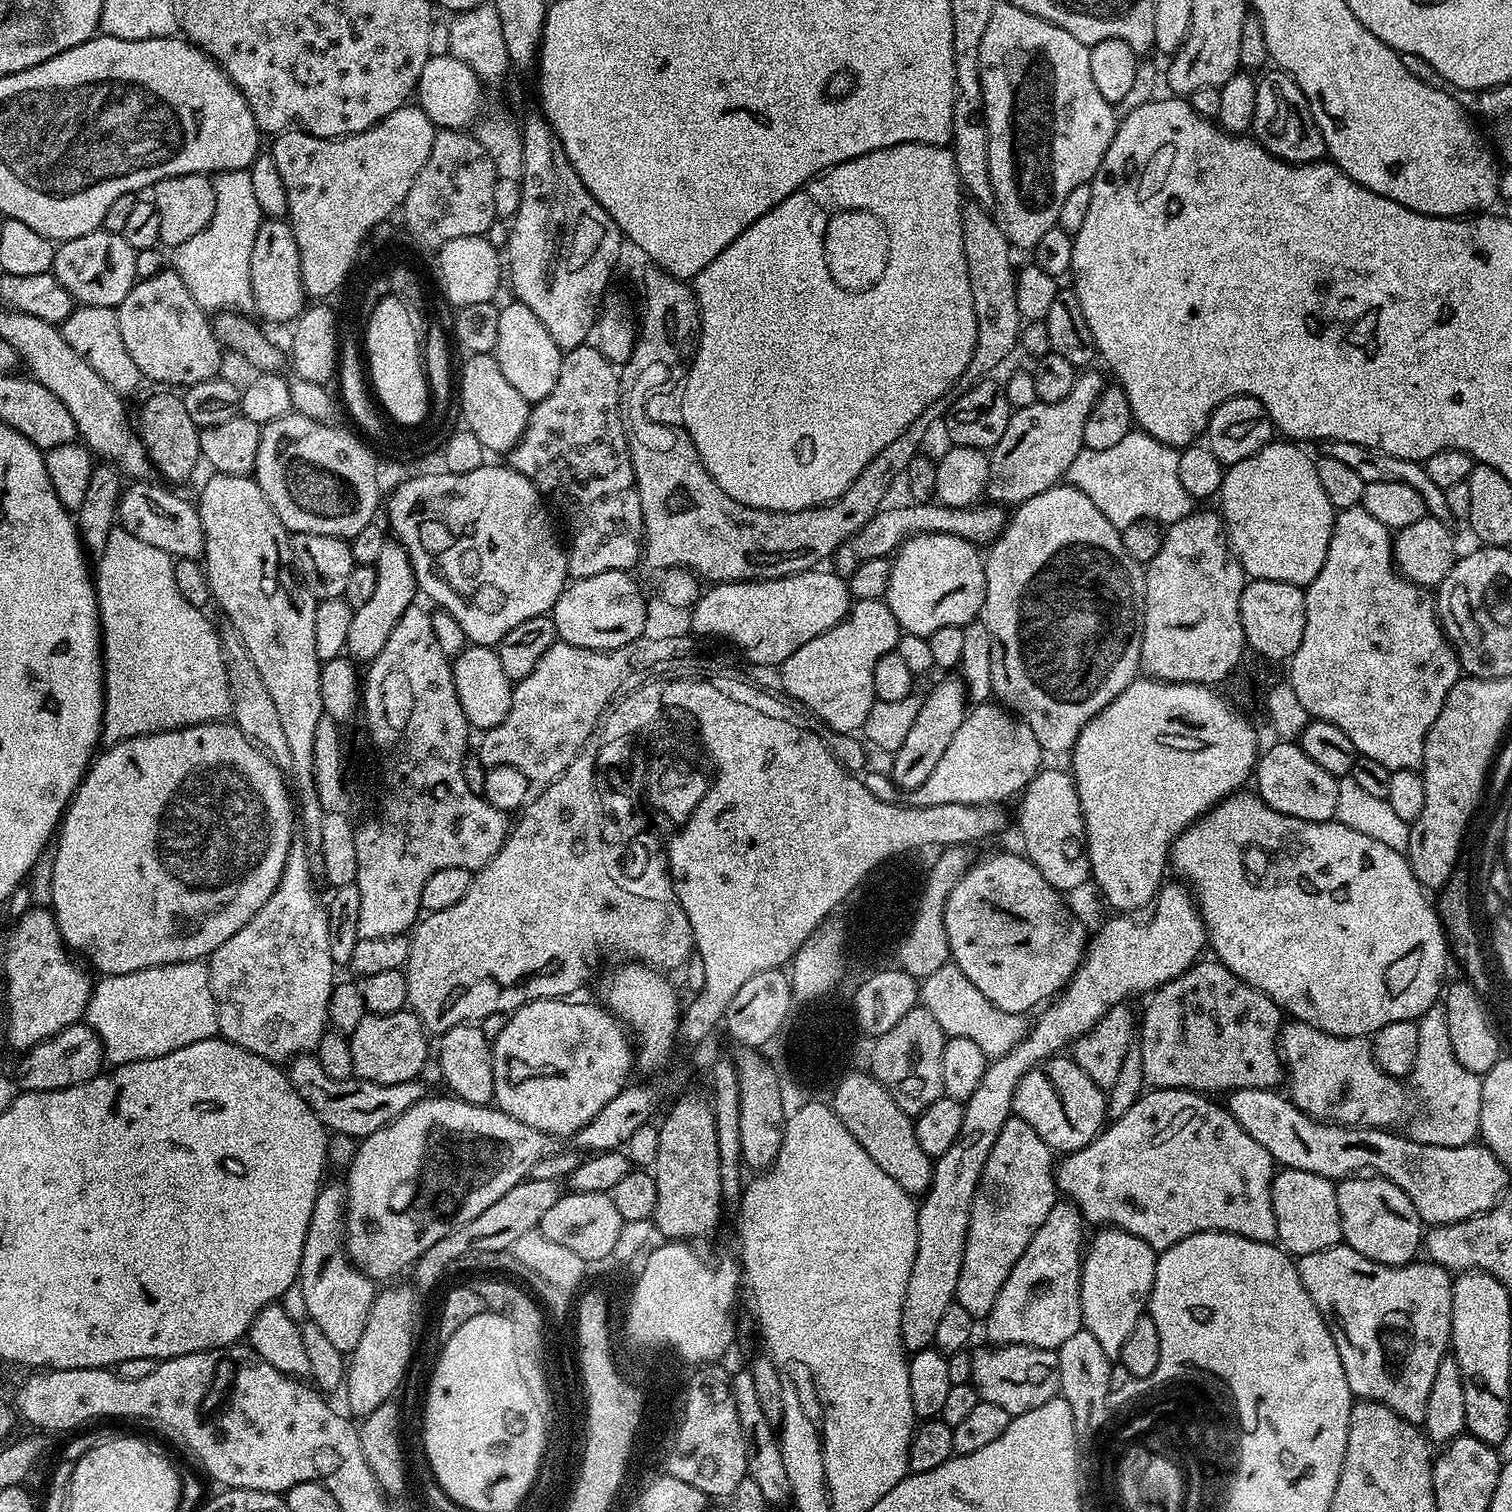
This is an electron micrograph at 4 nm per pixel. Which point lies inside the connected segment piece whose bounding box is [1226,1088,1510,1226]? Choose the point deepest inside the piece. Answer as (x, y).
(1447, 1184)

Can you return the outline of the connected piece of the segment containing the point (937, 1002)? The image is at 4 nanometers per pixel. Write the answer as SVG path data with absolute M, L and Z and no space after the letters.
M951 962L934 970L934 974L923 977L918 988L918 1000L923 1008L934 1014L934 1022L938 1022L945 1037L970 1038L970 1042L975 1042L989 1061L1010 1054L1030 1027L1021 1013L1007 1012L994 1006L994 1002L990 1002L990 998L986 998L986 994L982 994L966 974L962 974L960 967Z

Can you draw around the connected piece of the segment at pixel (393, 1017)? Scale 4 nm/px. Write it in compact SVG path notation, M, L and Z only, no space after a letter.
M405 1010L394 1014L369 1014L358 1022L358 1026L350 1034L350 1058L354 1058L354 1073L359 1079L369 1080L375 1084L397 1084L407 1080L416 1080L428 1060L429 1033L425 1032L422 1022L415 1012Z

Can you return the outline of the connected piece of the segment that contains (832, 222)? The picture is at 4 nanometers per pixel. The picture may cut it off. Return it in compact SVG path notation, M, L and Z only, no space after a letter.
M853 207L848 210L821 211L819 218L824 224L820 238L821 263L824 264L824 280L844 292L844 296L868 296L872 288L884 284L892 255L892 232L888 223L872 208Z

